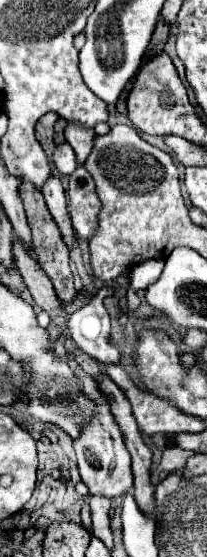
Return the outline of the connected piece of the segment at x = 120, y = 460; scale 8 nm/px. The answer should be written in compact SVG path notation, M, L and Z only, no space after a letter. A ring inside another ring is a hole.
M69 360L69 366L71 366L71 370L75 372L75 378L81 382L81 390L83 390L89 398L93 398L93 400L97 402L97 408L93 410L93 420L91 420L91 424L83 426L79 440L73 442L75 452L77 452L77 462L79 462L81 478L83 478L83 482L87 484L91 496L99 494L99 496L107 496L107 498L111 498L111 500L113 500L113 498L119 498L119 496L123 496L127 490L133 488L131 454L129 454L129 450L127 450L127 446L125 446L125 442L123 442L121 430L119 430L119 426L115 424L115 418L113 418L113 414L111 414L111 410L109 410L109 404L107 404L105 396L101 394L97 382L95 382L89 374L85 374L77 362Z

